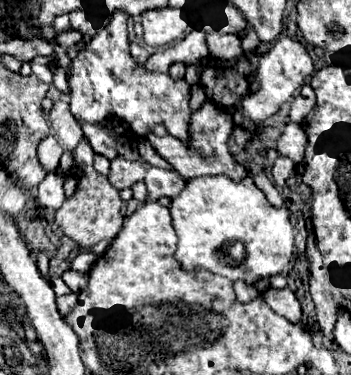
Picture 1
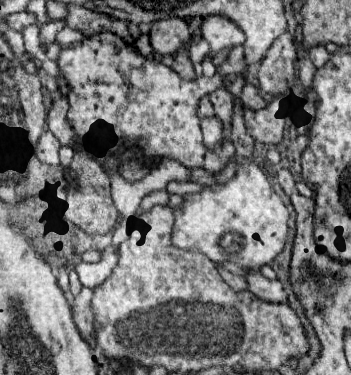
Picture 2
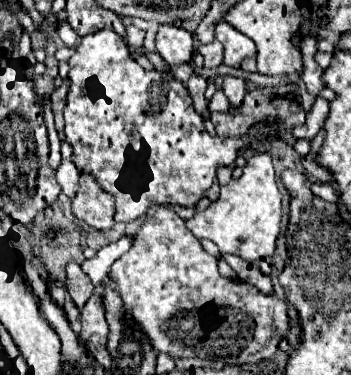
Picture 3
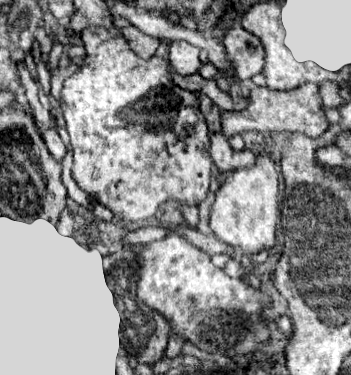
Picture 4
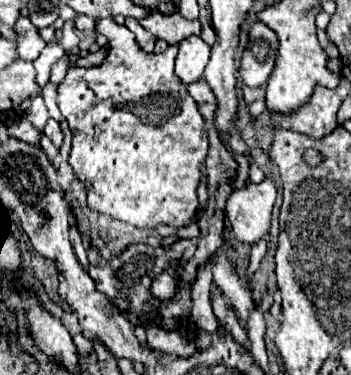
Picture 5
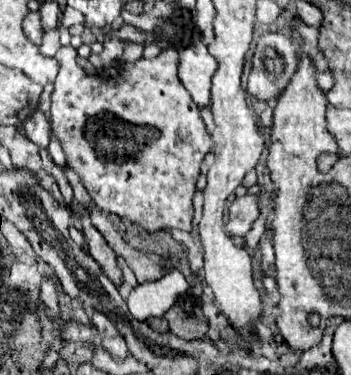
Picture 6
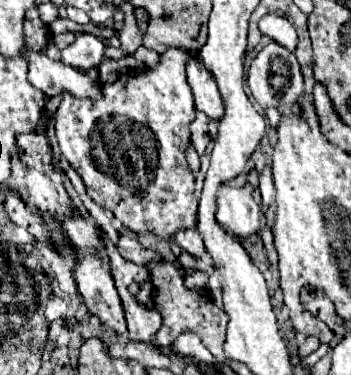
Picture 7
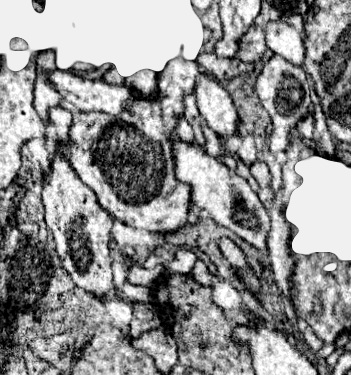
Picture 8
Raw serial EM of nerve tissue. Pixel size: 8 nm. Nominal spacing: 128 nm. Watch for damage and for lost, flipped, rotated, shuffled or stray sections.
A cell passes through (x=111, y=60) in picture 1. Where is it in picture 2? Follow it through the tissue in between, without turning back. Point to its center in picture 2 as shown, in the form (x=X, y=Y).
(x=122, y=107)

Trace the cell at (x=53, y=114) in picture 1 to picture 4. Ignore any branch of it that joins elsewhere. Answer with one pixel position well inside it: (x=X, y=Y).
(x=59, y=75)

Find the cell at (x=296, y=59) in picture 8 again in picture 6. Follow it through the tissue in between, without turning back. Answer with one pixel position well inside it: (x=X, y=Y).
(x=268, y=11)

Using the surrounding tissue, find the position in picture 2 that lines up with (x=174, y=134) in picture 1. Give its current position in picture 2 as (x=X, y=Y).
(x=176, y=132)

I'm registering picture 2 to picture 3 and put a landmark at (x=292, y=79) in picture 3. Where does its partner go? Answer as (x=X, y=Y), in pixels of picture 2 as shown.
(x=292, y=79)

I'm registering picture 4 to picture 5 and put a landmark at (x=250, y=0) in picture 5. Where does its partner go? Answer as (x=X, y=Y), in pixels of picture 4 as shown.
(x=250, y=7)

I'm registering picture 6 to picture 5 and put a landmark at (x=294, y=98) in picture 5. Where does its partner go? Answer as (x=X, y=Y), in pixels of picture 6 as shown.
(x=294, y=104)

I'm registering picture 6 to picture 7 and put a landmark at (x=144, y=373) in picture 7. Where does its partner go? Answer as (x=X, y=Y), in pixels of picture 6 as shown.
(x=146, y=374)

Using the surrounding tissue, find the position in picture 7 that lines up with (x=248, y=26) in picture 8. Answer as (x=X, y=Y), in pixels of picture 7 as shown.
(x=245, y=26)

